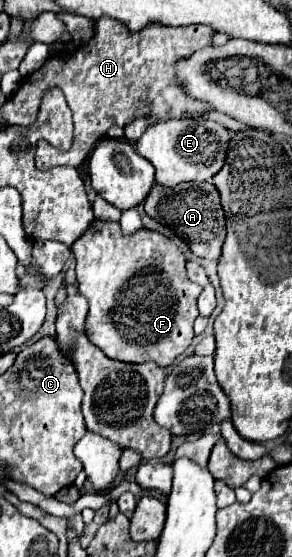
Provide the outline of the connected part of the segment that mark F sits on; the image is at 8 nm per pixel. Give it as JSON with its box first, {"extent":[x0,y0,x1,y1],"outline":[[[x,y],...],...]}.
{"extent":[71,219,201,367],"outline":[[[95,219],[89,229],[71,247],[77,259],[77,287],[89,301],[85,331],[89,341],[99,347],[107,357],[125,363],[153,361],[159,367],[169,367],[191,345],[193,321],[197,319],[197,297],[201,287],[189,281],[185,273],[185,255],[165,235],[149,229],[139,229],[131,237],[121,233],[115,221]]]}

